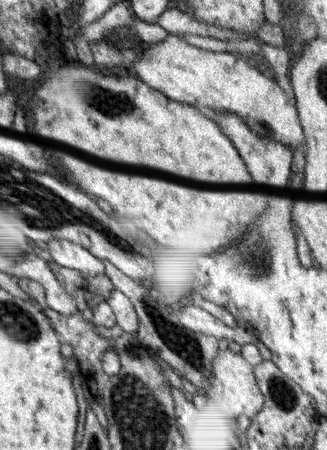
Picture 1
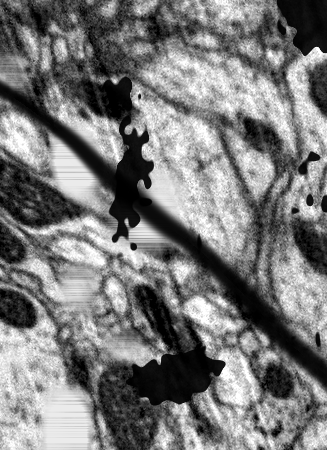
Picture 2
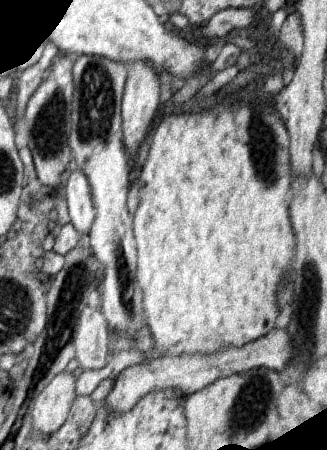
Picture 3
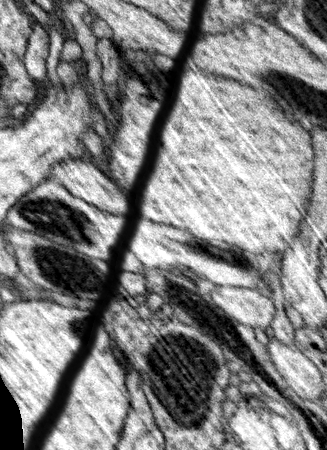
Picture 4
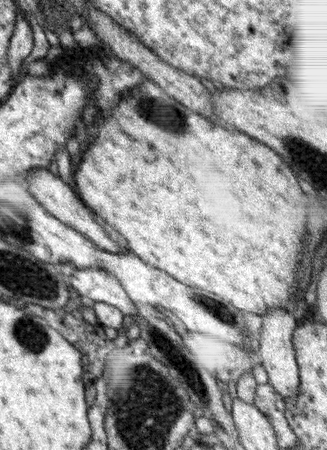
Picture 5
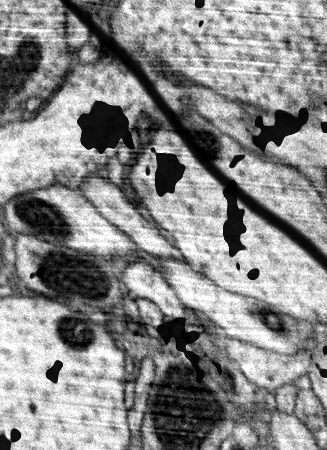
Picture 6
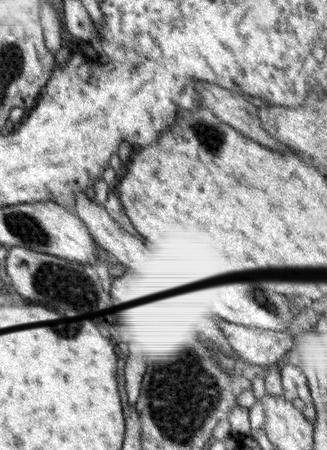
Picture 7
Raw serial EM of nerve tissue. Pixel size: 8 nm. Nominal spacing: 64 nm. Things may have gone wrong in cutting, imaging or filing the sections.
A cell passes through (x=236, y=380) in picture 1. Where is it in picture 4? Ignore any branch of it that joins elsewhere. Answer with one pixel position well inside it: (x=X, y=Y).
(x=298, y=370)

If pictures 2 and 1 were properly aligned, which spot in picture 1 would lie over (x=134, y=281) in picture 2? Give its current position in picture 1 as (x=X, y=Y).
(x=139, y=296)

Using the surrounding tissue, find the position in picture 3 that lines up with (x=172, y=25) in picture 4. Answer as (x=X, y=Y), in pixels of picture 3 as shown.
(x=317, y=135)

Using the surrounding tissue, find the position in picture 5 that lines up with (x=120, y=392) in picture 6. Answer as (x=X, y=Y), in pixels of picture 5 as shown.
(x=85, y=392)

